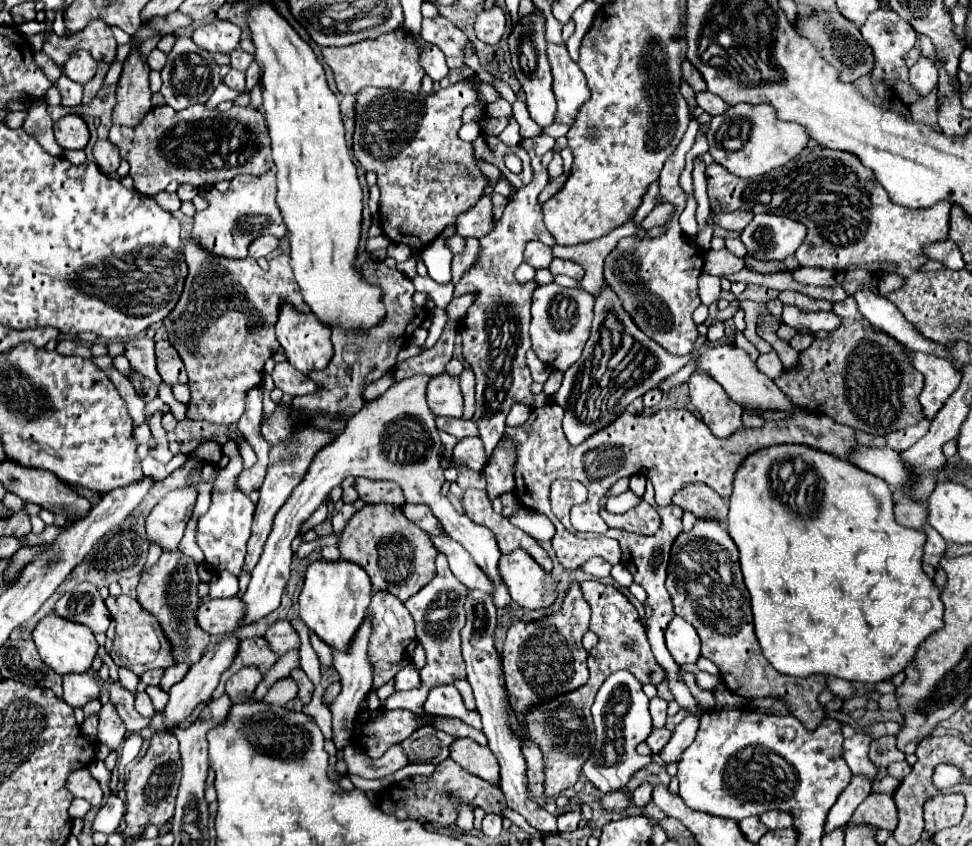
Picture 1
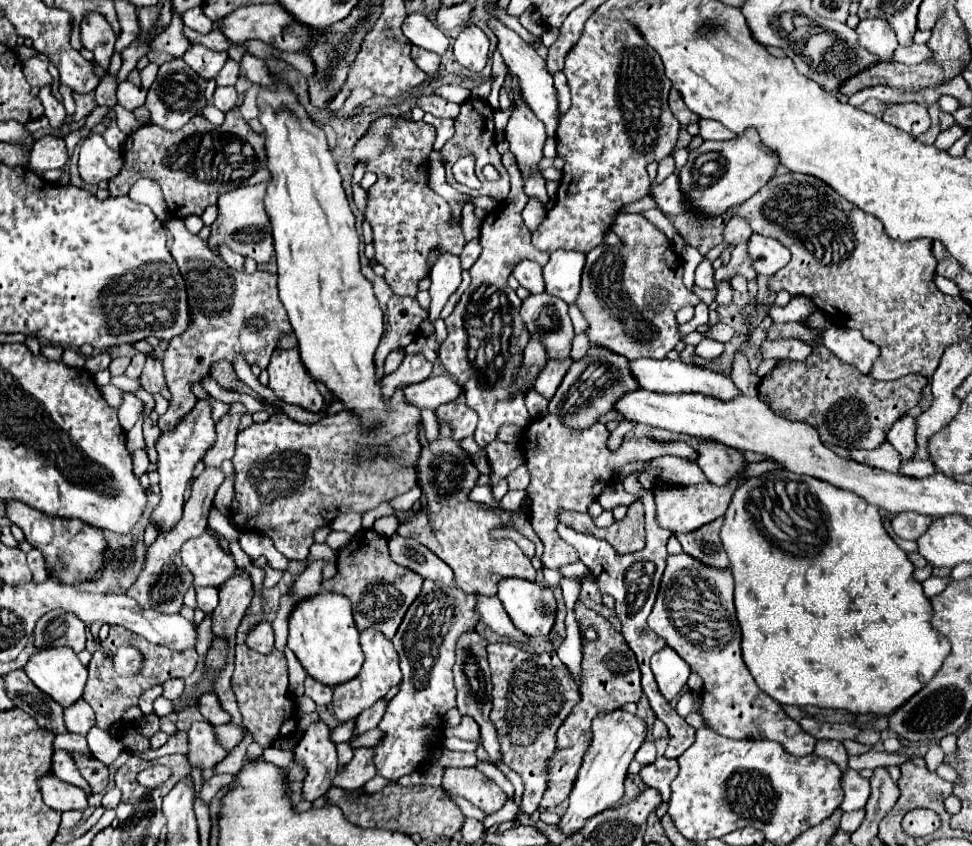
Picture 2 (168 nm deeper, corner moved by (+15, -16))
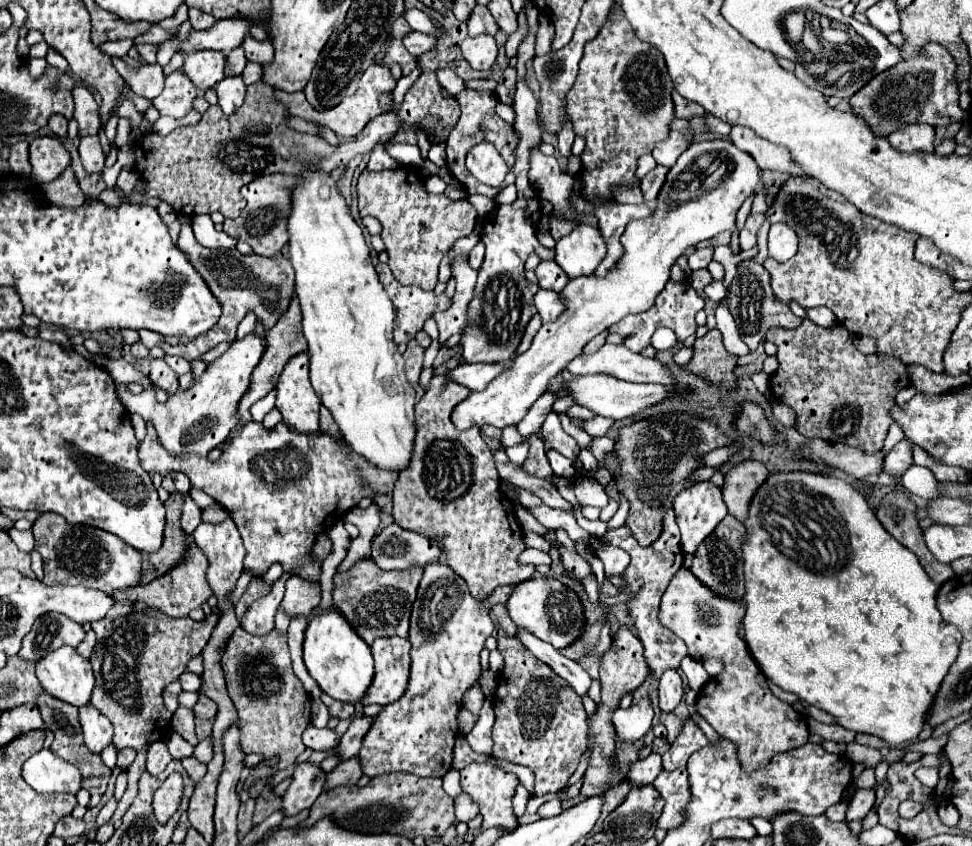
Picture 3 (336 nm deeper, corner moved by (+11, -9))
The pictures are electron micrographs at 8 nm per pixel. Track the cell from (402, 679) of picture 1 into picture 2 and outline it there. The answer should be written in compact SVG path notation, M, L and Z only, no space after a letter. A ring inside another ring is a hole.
M381 698L377 704L373 704L373 708L367 708L365 712L361 712L361 716L357 716L357 728L355 728L355 734L363 734L363 732L375 728L375 726L379 724L379 720L383 718L385 708L387 708L387 700Z

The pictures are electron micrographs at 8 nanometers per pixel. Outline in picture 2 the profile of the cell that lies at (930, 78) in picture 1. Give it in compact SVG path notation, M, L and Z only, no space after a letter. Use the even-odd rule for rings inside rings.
M905 102L905 104L889 104L883 112L883 122L893 124L905 130L911 136L919 136L929 128L929 114L925 104Z

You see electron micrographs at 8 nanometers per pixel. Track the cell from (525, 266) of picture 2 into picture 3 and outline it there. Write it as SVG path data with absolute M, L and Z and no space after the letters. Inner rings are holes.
M541 261L537 265L535 273L537 273L541 289L549 289L549 291L561 293L561 289L565 289L565 285L569 283L567 273L555 261Z

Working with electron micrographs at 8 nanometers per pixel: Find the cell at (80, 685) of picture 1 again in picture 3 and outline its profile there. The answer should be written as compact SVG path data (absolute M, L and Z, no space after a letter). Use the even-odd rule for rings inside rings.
M85 705L79 709L79 721L85 735L85 745L89 751L101 755L101 751L113 741L113 725L95 707Z

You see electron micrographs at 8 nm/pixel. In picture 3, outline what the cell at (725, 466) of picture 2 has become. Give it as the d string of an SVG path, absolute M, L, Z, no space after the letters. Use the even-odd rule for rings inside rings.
M743 461L735 465L723 485L723 501L727 505L729 515L737 517L739 521L745 521L747 511L749 511L749 501L753 499L753 493L765 483L767 477L765 465L757 461Z

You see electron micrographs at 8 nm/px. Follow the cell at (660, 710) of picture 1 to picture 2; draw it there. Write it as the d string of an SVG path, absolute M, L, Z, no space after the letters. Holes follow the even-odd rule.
M642 744L641 748L635 754L635 760L639 764L647 764L647 762L653 762L655 758L655 744Z

